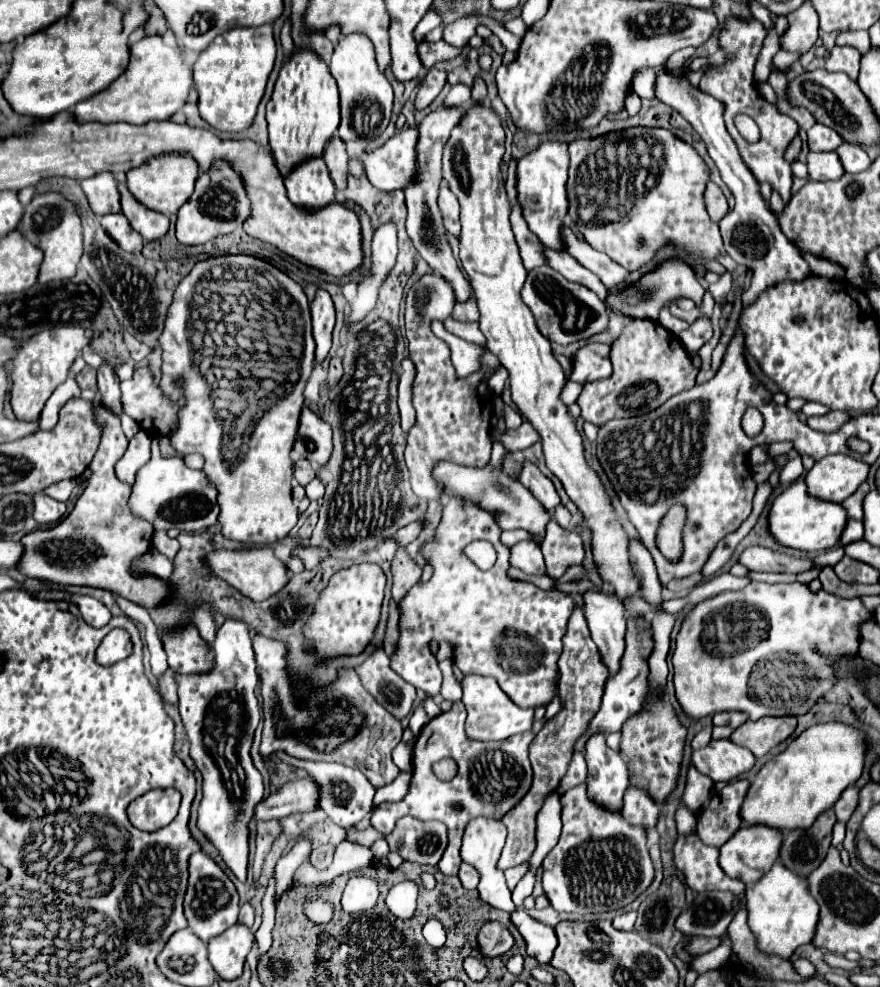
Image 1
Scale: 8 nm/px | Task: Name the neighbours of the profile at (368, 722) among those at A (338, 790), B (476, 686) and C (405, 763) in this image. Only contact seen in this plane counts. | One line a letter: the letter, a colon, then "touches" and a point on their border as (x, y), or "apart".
A: touches (330, 761)
B: apart
C: touches (393, 759)

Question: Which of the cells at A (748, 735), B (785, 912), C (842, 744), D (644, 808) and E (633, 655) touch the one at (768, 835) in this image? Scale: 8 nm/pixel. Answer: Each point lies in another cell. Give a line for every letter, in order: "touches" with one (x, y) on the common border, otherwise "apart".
A: apart
B: touches (763, 875)
C: touches (765, 826)
D: apart
E: apart

